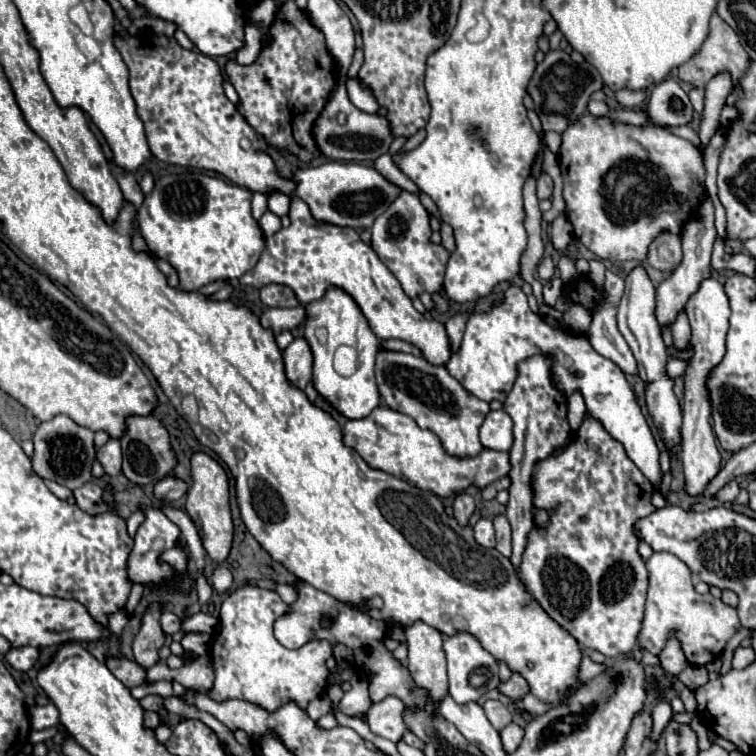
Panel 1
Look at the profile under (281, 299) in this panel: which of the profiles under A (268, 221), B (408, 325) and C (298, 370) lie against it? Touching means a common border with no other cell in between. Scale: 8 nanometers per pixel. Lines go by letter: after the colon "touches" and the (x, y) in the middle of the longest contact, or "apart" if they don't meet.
A: apart
B: touches (286, 286)
C: apart

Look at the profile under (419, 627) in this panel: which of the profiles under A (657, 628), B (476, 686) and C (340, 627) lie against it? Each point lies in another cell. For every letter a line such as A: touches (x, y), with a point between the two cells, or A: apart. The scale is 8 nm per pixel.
A: apart
B: touches (445, 664)
C: touches (418, 685)

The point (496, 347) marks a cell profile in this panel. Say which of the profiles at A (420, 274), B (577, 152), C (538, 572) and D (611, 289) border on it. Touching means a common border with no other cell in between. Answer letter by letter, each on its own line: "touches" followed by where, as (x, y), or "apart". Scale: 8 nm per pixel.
A: apart
B: apart
C: touches (623, 447)
D: touches (603, 355)

